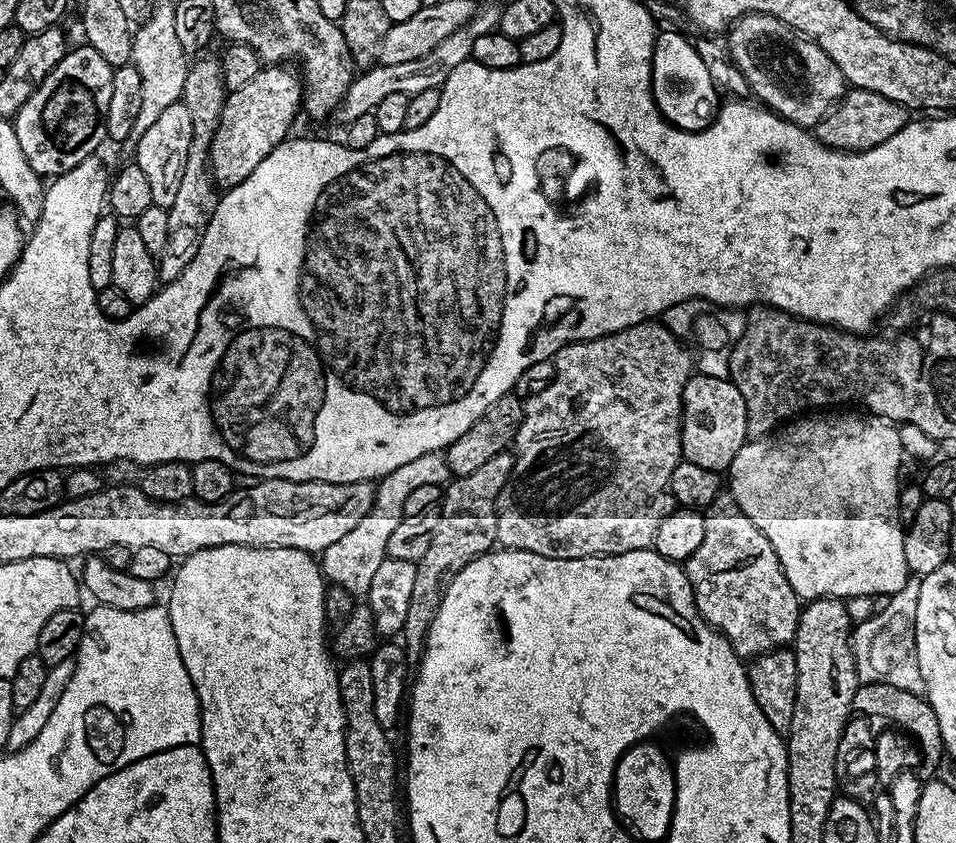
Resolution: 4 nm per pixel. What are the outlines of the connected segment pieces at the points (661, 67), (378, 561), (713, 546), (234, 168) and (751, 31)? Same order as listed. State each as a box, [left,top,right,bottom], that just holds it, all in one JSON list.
[[651,29,720,132],[319,452,450,598],[684,494,802,660],[208,66,302,190],[726,14,846,129]]

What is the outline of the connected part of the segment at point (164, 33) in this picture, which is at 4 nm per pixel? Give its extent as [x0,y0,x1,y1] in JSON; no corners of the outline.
[128,3,190,141]

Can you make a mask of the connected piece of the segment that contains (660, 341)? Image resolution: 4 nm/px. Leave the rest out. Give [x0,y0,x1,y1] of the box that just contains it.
[496,322,694,560]

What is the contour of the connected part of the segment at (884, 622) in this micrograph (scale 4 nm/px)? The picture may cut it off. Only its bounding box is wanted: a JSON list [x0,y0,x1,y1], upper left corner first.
[852,575,925,695]

